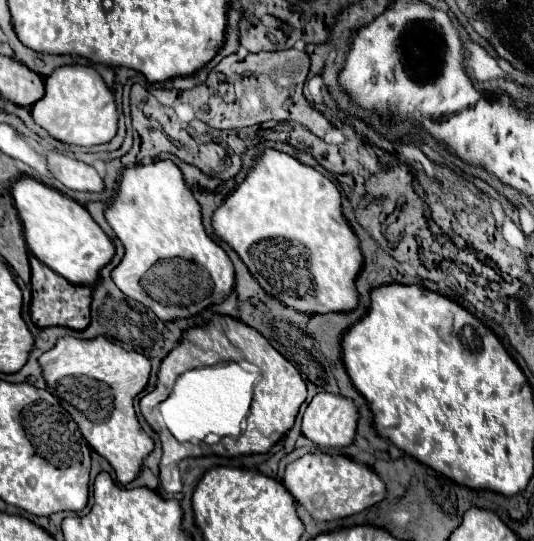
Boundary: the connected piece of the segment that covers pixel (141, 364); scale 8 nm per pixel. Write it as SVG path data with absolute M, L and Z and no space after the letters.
M65 336L39 358L47 390L59 398L75 418L83 438L113 466L119 484L129 484L141 470L143 458L153 450L153 440L141 428L133 398L147 386L149 358L127 352L107 338L79 340Z

